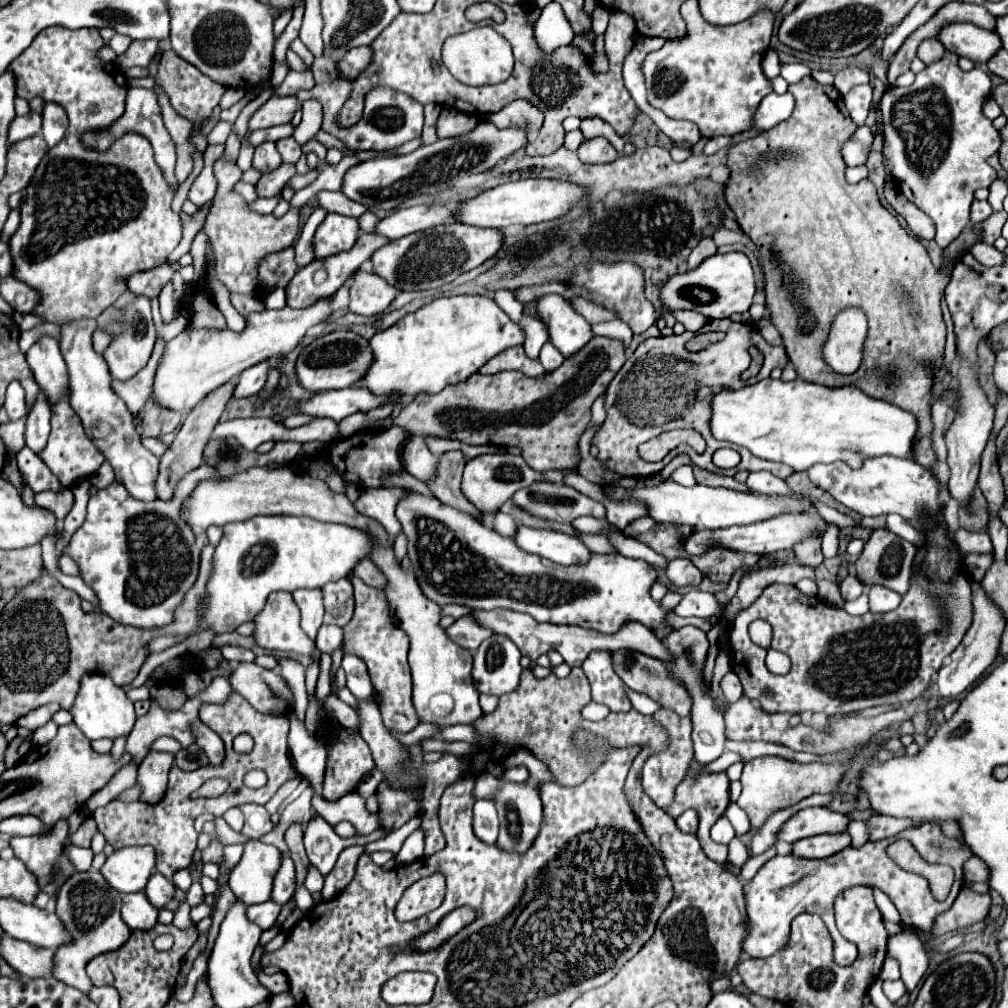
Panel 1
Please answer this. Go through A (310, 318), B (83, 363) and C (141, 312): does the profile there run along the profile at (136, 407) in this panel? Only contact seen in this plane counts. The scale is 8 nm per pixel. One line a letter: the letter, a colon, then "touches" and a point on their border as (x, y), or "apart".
A: touches (152, 382)
B: touches (126, 404)
C: touches (134, 375)

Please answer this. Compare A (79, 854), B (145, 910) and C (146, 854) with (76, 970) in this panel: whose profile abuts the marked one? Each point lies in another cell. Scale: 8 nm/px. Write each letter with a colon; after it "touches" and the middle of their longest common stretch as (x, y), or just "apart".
A: touches (82, 872)
B: touches (121, 916)
C: touches (109, 884)

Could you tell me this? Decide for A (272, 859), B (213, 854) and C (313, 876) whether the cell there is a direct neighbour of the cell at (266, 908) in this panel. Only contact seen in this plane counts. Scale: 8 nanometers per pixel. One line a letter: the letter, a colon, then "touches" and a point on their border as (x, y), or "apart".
A: touches (258, 903)
B: apart
C: apart

